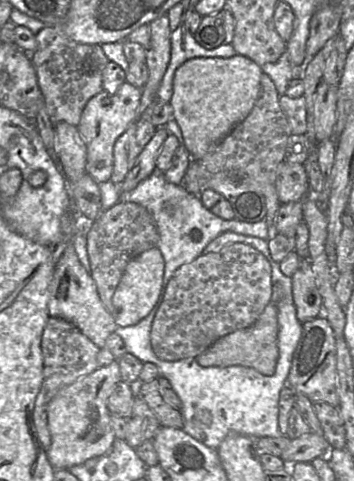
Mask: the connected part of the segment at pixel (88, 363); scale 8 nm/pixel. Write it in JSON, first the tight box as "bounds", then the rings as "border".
{"bounds":[33,317,97,451],"border":[[[49,317],[41,336],[41,352],[43,357],[42,382],[35,399],[33,421],[37,438],[42,448],[47,451],[51,445],[51,435],[47,422],[47,407],[49,401],[64,386],[75,382],[80,377],[95,371],[97,363],[96,346],[71,322],[57,317]]]}

